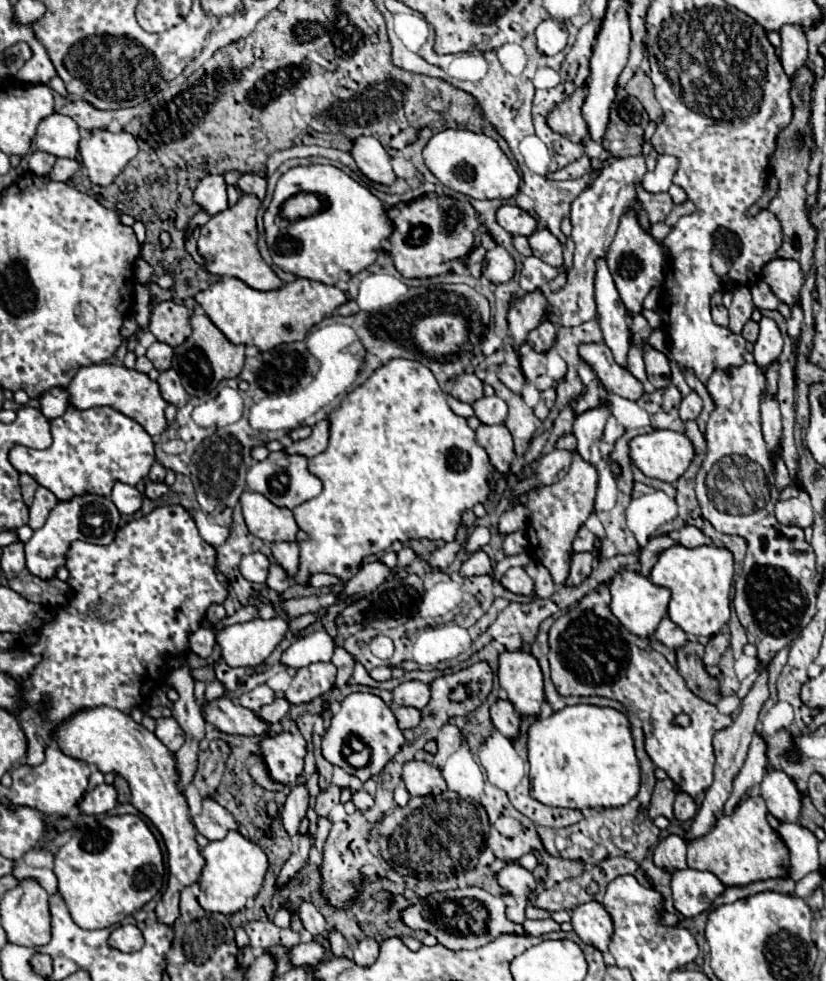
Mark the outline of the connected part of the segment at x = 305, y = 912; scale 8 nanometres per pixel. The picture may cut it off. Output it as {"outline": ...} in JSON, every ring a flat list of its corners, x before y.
{"outline":[[303,902,297,914,299,914,299,918,301,918,305,930,309,930,313,936,321,936,321,934,327,930,327,922,325,922,325,918,317,912,317,908,315,908,313,904]]}

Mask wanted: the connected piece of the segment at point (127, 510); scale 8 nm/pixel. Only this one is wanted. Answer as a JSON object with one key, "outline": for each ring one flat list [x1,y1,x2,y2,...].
{"outline":[[117,482,117,484,113,486,111,500,113,500,113,504,117,506,117,510,119,510,121,514,135,514,135,512,141,508,143,496,141,496,141,492,139,492,137,488]]}

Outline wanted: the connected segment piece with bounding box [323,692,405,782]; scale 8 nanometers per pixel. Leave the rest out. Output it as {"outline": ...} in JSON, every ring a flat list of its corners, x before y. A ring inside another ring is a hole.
{"outline":[[357,692,357,694,347,696,341,702,339,710,333,714,331,726,329,726,327,734,323,736,323,756,333,766,343,768,347,774,357,776,361,782,367,782,369,778,377,776,385,768,385,764,401,750,403,744,405,744,405,738,403,738,403,734,401,734,401,730,399,730,399,726,395,722,393,712,389,710,389,706,379,696,375,696,375,694,361,694,361,692],[351,736,357,736,363,744,369,746,369,750,371,750,371,762,369,762,367,768,359,768,357,770,357,768,351,768,347,764,347,760,343,756,343,746,345,746,345,742]]}

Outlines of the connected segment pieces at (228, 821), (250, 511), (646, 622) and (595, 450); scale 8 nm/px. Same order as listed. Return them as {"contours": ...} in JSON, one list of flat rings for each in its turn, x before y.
{"contours":[[[203,800,203,810,193,818,197,832,201,832,207,840,223,840,229,830,239,830,241,824,235,820,231,812,219,806,215,800]],[[243,492,241,496,243,518,253,536,263,542,297,542,299,526,295,524,291,510,279,510,267,498,255,492]],[[633,570,617,572,609,584,609,590,611,590,611,612,619,618,619,622,627,630,631,630,641,638,647,638,649,634,653,634,661,618,667,614,671,590,653,584,649,578,641,576,639,572,633,572]],[[601,398,595,408,589,408,575,418,573,434,577,436,577,452,591,464,597,464,601,454,601,434,607,418,611,416,611,404,607,398]]]}

